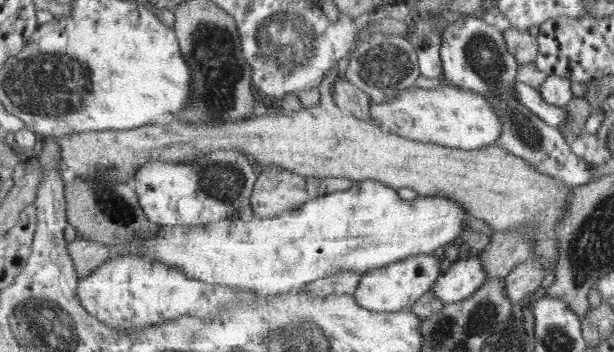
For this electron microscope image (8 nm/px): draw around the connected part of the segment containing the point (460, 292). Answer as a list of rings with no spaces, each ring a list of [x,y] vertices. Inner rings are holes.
[[[471,255],[446,266],[430,293],[444,304],[468,299],[488,282],[483,260]]]

